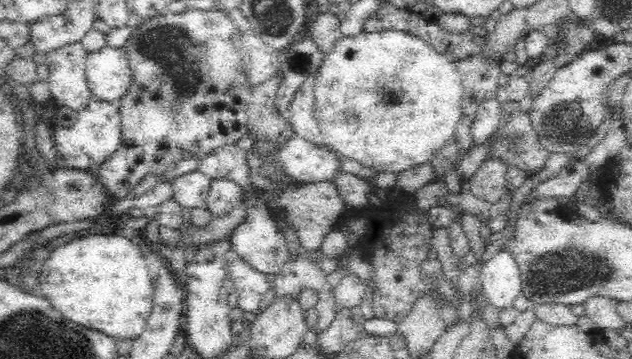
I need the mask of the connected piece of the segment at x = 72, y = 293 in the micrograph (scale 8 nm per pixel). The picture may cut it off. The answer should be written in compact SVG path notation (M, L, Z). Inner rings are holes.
M128 234L87 235L53 249L37 283L49 303L67 319L105 331L115 339L135 339L152 310L153 281L143 259Z

